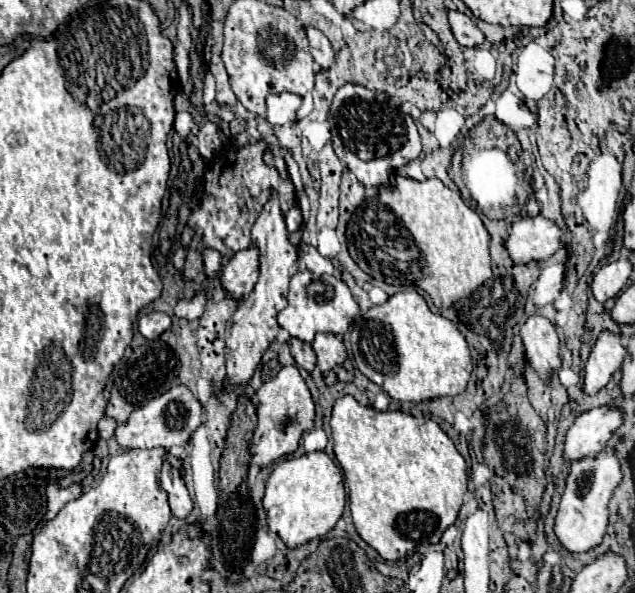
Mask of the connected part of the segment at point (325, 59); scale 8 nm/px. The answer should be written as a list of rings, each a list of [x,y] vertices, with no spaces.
[[[307,28],[307,38],[309,38],[309,48],[311,48],[315,62],[321,68],[329,68],[333,62],[333,50],[331,50],[327,36],[315,28]]]

